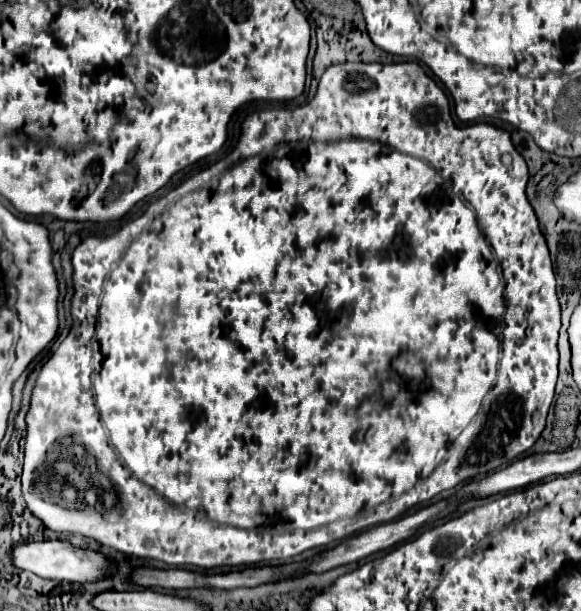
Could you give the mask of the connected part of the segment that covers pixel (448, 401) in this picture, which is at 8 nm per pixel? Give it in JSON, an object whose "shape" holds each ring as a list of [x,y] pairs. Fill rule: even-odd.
{"shape":[[[340,63],[340,65],[332,65],[332,67],[328,67],[328,69],[326,69],[326,73],[324,73],[324,75],[322,75],[322,79],[320,79],[320,85],[318,85],[318,91],[316,91],[316,97],[314,97],[314,99],[312,99],[312,101],[310,101],[310,103],[308,103],[308,105],[304,105],[304,106],[301,106],[301,107],[298,107],[298,108],[295,108],[295,109],[288,109],[288,108],[268,108],[268,109],[263,109],[263,110],[260,110],[260,111],[257,111],[257,112],[254,112],[254,113],[252,113],[252,115],[250,115],[250,117],[248,117],[248,119],[246,119],[246,121],[244,121],[244,123],[242,123],[242,131],[244,131],[244,133],[242,133],[242,135],[246,135],[246,137],[244,137],[244,139],[242,139],[242,141],[250,141],[250,155],[248,155],[248,157],[246,157],[246,159],[240,159],[240,156],[239,156],[239,160],[240,160],[240,161],[239,161],[239,162],[233,162],[233,156],[232,156],[232,151],[231,151],[231,153],[230,153],[230,154],[229,154],[229,155],[228,155],[228,156],[227,156],[227,157],[226,157],[226,158],[224,158],[224,159],[222,159],[222,160],[220,160],[220,161],[218,161],[218,162],[217,162],[217,163],[215,163],[215,164],[214,164],[214,165],[213,165],[213,166],[212,166],[212,167],[211,167],[211,168],[208,168],[208,169],[207,169],[207,168],[205,168],[205,169],[202,169],[202,171],[201,171],[201,170],[200,170],[200,171],[198,171],[198,172],[197,172],[197,173],[196,173],[196,174],[194,174],[194,176],[193,176],[193,175],[192,175],[192,176],[191,176],[191,177],[190,177],[190,178],[189,178],[189,179],[188,179],[188,180],[186,180],[186,181],[185,181],[185,182],[184,182],[184,183],[183,183],[183,184],[182,184],[182,185],[180,185],[180,186],[179,186],[179,187],[178,187],[178,188],[176,188],[176,189],[174,189],[174,190],[172,190],[172,191],[171,191],[171,192],[170,192],[170,193],[169,193],[169,194],[168,194],[168,197],[166,197],[166,196],[165,196],[165,197],[163,197],[163,198],[160,198],[160,199],[159,199],[159,200],[157,200],[157,201],[154,201],[154,202],[152,202],[152,203],[151,203],[151,204],[150,204],[150,206],[149,206],[149,207],[148,207],[148,210],[147,210],[147,211],[146,211],[146,213],[144,213],[144,215],[142,215],[142,217],[139,217],[139,218],[137,218],[137,219],[135,219],[135,220],[131,220],[131,221],[129,221],[129,222],[127,222],[127,223],[125,223],[125,224],[124,224],[124,225],[123,225],[123,226],[122,226],[122,227],[121,227],[121,228],[120,228],[120,229],[118,229],[118,231],[116,231],[116,232],[115,232],[115,233],[114,233],[114,234],[112,234],[112,235],[109,235],[109,236],[89,236],[89,237],[88,237],[88,239],[84,239],[84,241],[82,241],[82,243],[80,243],[80,245],[78,245],[78,247],[76,247],[76,251],[74,251],[74,255],[72,255],[72,267],[74,267],[74,273],[72,273],[72,285],[74,285],[74,297],[72,297],[72,303],[70,303],[70,315],[72,315],[72,327],[70,327],[70,331],[68,331],[68,337],[66,337],[66,339],[64,339],[64,341],[62,341],[62,343],[60,343],[60,345],[58,345],[58,349],[56,349],[56,351],[54,351],[54,353],[52,353],[52,357],[50,357],[50,359],[48,359],[48,361],[46,361],[46,365],[42,365],[42,369],[40,369],[40,375],[38,375],[38,379],[36,379],[36,385],[34,385],[34,389],[32,389],[32,397],[30,397],[30,409],[28,409],[28,415],[26,415],[26,429],[28,429],[28,435],[26,435],[26,453],[24,453],[24,462],[23,462],[23,471],[22,471],[22,494],[23,494],[23,496],[24,496],[24,499],[26,499],[26,505],[28,505],[28,509],[30,509],[30,511],[32,511],[32,515],[34,515],[34,517],[38,517],[38,519],[40,519],[40,521],[42,521],[42,523],[44,523],[44,525],[46,525],[46,527],[48,527],[48,529],[52,529],[52,531],[58,531],[58,533],[64,533],[64,531],[68,531],[68,533],[80,533],[80,535],[86,535],[86,537],[90,537],[90,539],[96,539],[96,541],[98,541],[98,543],[102,543],[102,545],[106,545],[106,547],[112,547],[112,549],[116,549],[116,551],[122,551],[122,553],[126,553],[126,555],[134,555],[134,557],[146,557],[146,559],[156,559],[156,561],[162,561],[162,563],[166,563],[166,565],[196,565],[196,567],[204,567],[204,569],[212,569],[212,567],[222,567],[222,565],[256,565],[256,563],[266,563],[266,561],[286,561],[286,560],[287,560],[287,561],[288,561],[288,560],[290,560],[290,559],[291,559],[291,558],[293,558],[293,557],[294,557],[294,555],[300,555],[300,553],[304,553],[304,551],[308,551],[308,549],[314,549],[314,547],[326,547],[326,545],[330,545],[330,543],[336,543],[336,541],[340,541],[340,539],[346,539],[346,537],[350,537],[350,535],[356,535],[356,533],[360,533],[360,531],[364,531],[364,529],[368,529],[368,527],[374,527],[374,525],[376,525],[376,523],[388,523],[388,521],[392,521],[392,519],[396,519],[396,517],[400,517],[400,515],[402,515],[402,513],[406,513],[406,511],[408,511],[408,509],[412,509],[412,507],[414,507],[414,505],[418,505],[418,503],[424,503],[424,501],[430,501],[430,499],[432,499],[432,497],[434,497],[434,495],[438,495],[438,493],[442,493],[442,491],[448,491],[448,489],[454,489],[454,487],[458,487],[458,485],[460,485],[460,483],[466,483],[466,481],[468,481],[468,479],[474,479],[474,477],[482,477],[482,475],[490,475],[490,473],[494,473],[494,471],[498,471],[498,469],[502,469],[502,467],[504,467],[504,465],[508,465],[508,463],[512,463],[512,461],[514,461],[514,459],[516,459],[516,457],[518,457],[518,455],[522,455],[522,453],[524,453],[524,451],[528,451],[528,449],[530,449],[530,447],[532,447],[532,445],[534,445],[534,443],[536,443],[536,439],[538,439],[538,437],[540,437],[540,433],[542,433],[542,431],[544,431],[544,427],[546,427],[546,415],[548,415],[548,409],[550,409],[550,405],[552,405],[552,399],[554,399],[554,387],[556,387],[556,377],[558,377],[558,347],[556,347],[556,341],[558,341],[558,329],[560,329],[560,303],[558,303],[558,297],[556,297],[556,279],[554,279],[554,271],[552,271],[552,259],[550,259],[550,253],[548,253],[548,247],[546,247],[546,239],[544,239],[544,235],[542,235],[542,233],[540,233],[540,229],[538,229],[538,221],[536,221],[536,215],[534,215],[534,209],[532,209],[532,207],[530,207],[530,203],[528,203],[528,199],[526,199],[526,193],[524,193],[524,191],[526,191],[526,183],[528,183],[528,167],[526,167],[526,161],[524,161],[524,159],[522,159],[522,157],[520,157],[520,153],[516,153],[516,149],[514,149],[514,145],[512,145],[512,141],[510,141],[510,133],[508,133],[508,131],[504,131],[504,129],[498,129],[498,127],[494,127],[494,125],[490,125],[490,123],[474,123],[474,127],[464,127],[464,129],[460,129],[460,127],[458,127],[458,125],[456,125],[456,123],[454,123],[454,121],[452,121],[452,115],[450,115],[450,105],[448,105],[448,99],[446,99],[446,95],[444,95],[444,91],[442,91],[442,89],[440,89],[440,87],[438,87],[438,85],[436,85],[436,83],[434,83],[434,81],[432,81],[432,79],[430,79],[430,77],[428,77],[428,75],[426,75],[426,73],[424,73],[424,69],[422,69],[422,67],[420,67],[420,65],[418,65],[418,63],[390,63],[390,65],[382,65],[382,63]],[[64,441],[70,441],[70,443],[74,443],[74,445],[82,445],[82,447],[84,447],[84,449],[90,449],[90,455],[92,455],[92,457],[94,457],[94,461],[96,461],[96,469],[98,469],[98,471],[100,471],[100,475],[102,475],[102,479],[100,479],[100,481],[98,481],[98,483],[94,483],[94,491],[96,491],[96,493],[98,493],[98,495],[96,495],[96,497],[98,497],[98,501],[100,501],[100,503],[98,503],[98,505],[60,505],[60,501],[58,501],[58,499],[56,499],[56,495],[54,495],[54,487],[46,487],[46,483],[44,483],[44,481],[42,481],[42,479],[38,479],[38,471],[40,471],[40,469],[42,469],[42,465],[44,465],[44,461],[46,461],[46,459],[44,459],[44,457],[46,457],[46,455],[48,455],[48,451],[50,451],[50,449],[52,449],[52,445],[56,445],[56,443],[64,443]]]}

